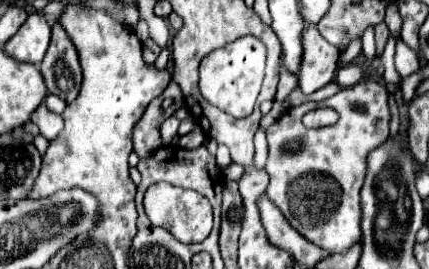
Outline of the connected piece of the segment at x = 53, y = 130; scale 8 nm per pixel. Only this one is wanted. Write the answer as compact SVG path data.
M45 105L37 107L37 111L33 111L31 121L41 129L41 135L45 139L49 139L49 141L55 139L61 133L61 129L63 129L63 117L51 113Z

